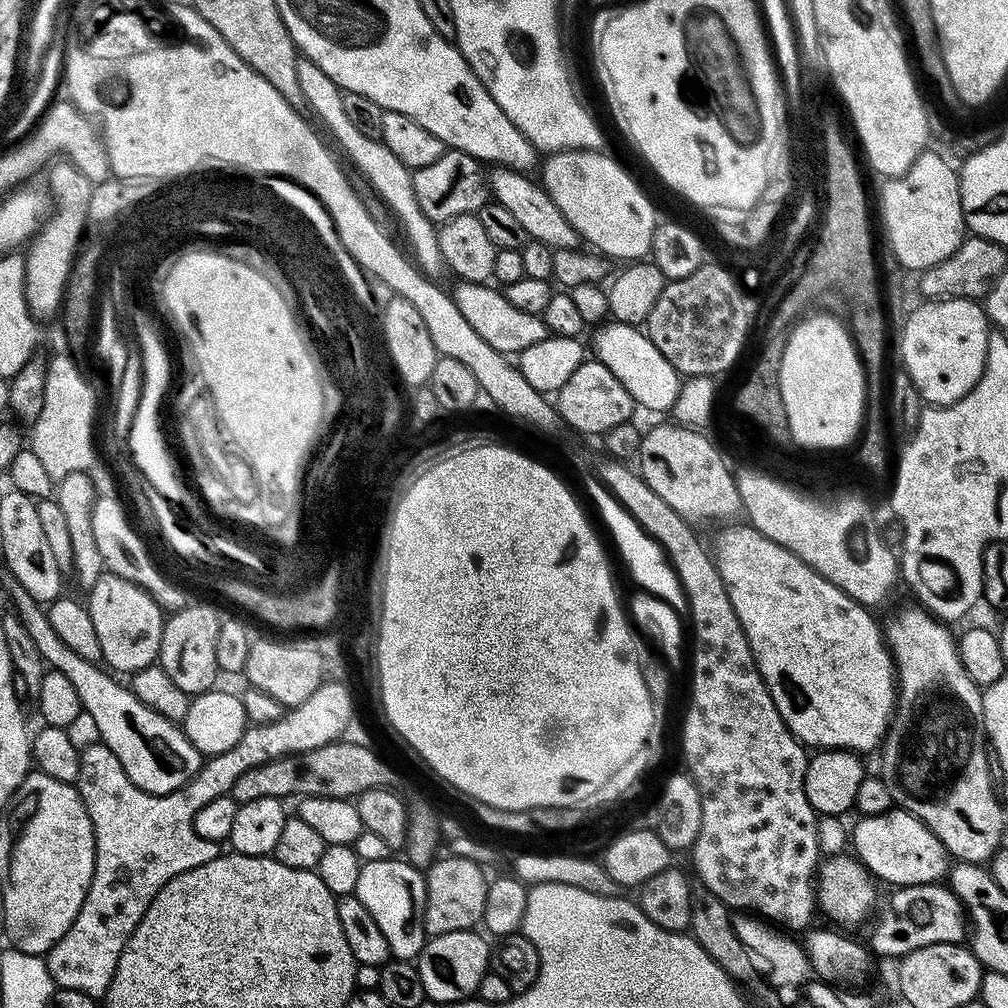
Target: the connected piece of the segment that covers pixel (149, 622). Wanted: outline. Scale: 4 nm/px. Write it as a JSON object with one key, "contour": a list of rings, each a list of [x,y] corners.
{"contour":[[[105,570],[86,596],[90,622],[94,622],[98,646],[102,646],[102,661],[113,673],[131,674],[159,661],[166,612],[145,588]]]}

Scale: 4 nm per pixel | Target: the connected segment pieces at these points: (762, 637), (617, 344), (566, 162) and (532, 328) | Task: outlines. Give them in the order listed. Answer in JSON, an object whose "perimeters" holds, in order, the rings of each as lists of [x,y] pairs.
{"perimeters":[[[[747,522],[736,524],[733,528],[728,528],[716,540],[714,547],[714,559],[716,569],[722,574],[722,582],[726,586],[726,594],[730,594],[730,602],[734,606],[734,614],[738,614],[738,622],[746,634],[746,642],[754,654],[754,662],[770,690],[770,698],[774,698],[774,706],[778,706],[778,714],[786,722],[786,726],[791,730],[792,735],[801,744],[812,750],[827,750],[830,748],[843,748],[849,752],[865,754],[881,747],[888,730],[892,726],[892,718],[898,708],[898,681],[896,679],[896,662],[892,659],[892,653],[888,651],[885,633],[876,625],[876,620],[871,611],[865,608],[859,600],[850,598],[834,582],[822,578],[802,558],[798,558],[790,550],[778,546],[770,538],[766,538],[760,531],[752,527]]],[[[609,321],[594,336],[596,358],[607,366],[624,386],[633,401],[642,407],[669,413],[677,402],[682,385],[681,375],[639,327]]],[[[571,148],[565,152],[553,152],[544,164],[542,187],[548,192],[558,210],[566,214],[566,222],[574,226],[585,245],[593,244],[595,251],[604,258],[620,262],[640,262],[652,251],[652,239],[658,223],[656,208],[648,196],[632,181],[632,176],[616,160],[604,156],[603,151],[591,152],[585,148]]],[[[465,282],[457,283],[455,286],[457,288],[451,289],[450,295],[456,301],[462,317],[470,322],[470,326],[493,347],[494,351],[503,354],[511,354],[510,352],[519,354],[522,350],[526,350],[526,346],[534,346],[534,342],[542,342],[550,335],[543,315],[535,316],[518,310],[518,306],[514,306],[514,302],[510,302],[499,287],[491,283]]]]}

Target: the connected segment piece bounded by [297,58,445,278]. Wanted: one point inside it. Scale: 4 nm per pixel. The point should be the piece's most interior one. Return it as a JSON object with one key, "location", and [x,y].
{"location":[393,180]}

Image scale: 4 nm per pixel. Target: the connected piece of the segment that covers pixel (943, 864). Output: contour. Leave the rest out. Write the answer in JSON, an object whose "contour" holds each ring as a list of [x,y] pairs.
{"contour":[[[893,807],[891,812],[874,814],[873,816],[860,816],[857,819],[856,829],[850,832],[850,848],[864,867],[866,867],[877,881],[892,884],[891,886],[912,887],[919,884],[935,884],[943,881],[950,872],[950,855],[946,846],[913,814],[906,812],[903,808]]]}

